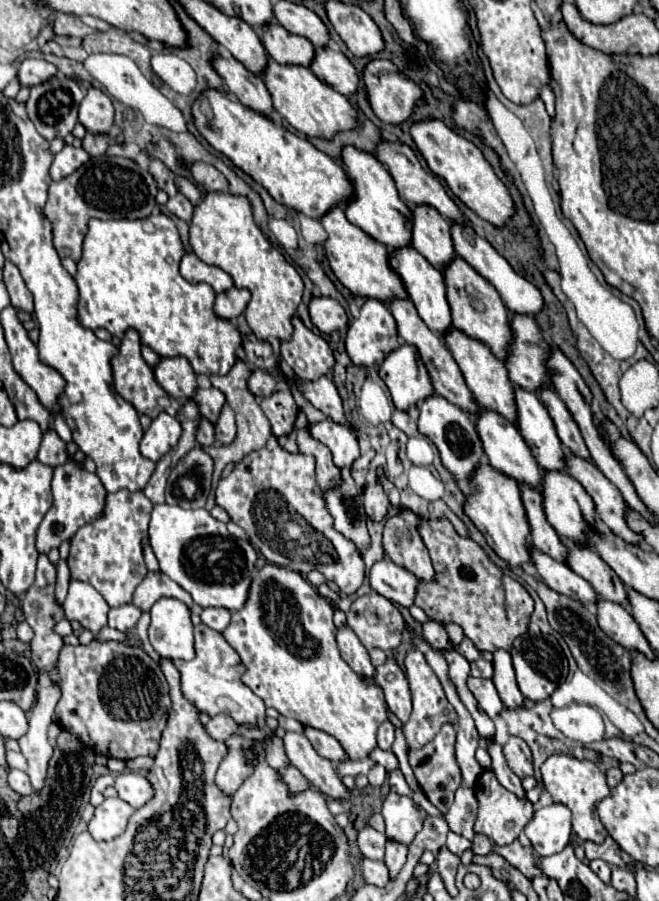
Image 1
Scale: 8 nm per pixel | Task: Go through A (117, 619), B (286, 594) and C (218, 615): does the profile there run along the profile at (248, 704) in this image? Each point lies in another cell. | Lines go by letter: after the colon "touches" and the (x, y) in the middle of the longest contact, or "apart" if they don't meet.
A: apart
B: touches (243, 670)
C: touches (210, 627)

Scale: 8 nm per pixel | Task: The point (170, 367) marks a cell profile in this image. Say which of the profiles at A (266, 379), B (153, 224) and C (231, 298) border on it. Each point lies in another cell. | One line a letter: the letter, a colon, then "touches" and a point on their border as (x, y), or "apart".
A: apart
B: touches (183, 357)
C: apart

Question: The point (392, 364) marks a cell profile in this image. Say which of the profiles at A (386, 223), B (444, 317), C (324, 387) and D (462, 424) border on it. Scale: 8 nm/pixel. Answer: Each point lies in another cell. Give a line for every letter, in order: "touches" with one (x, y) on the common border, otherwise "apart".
A: apart
B: apart
C: apart
D: touches (425, 398)

